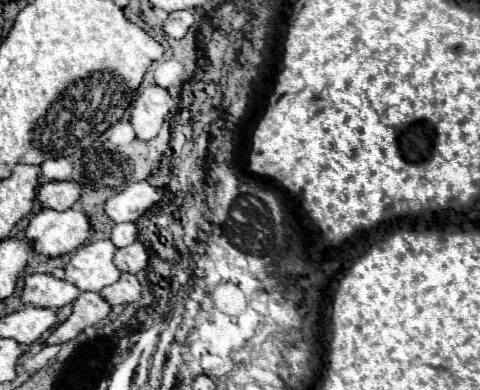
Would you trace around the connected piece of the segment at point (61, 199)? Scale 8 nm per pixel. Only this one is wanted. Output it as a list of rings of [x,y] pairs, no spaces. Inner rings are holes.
[[[50,181],[40,185],[38,199],[42,207],[66,211],[78,203],[78,197],[82,195],[82,185],[76,181]]]

